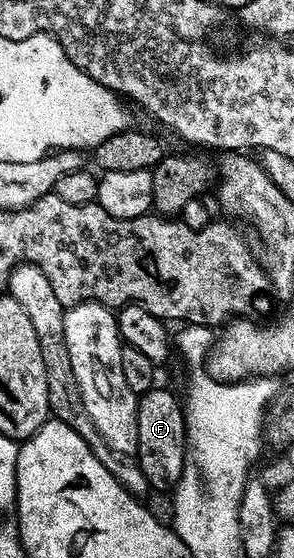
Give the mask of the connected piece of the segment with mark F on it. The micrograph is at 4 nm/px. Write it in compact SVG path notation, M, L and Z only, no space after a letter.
M152 388L138 395L137 461L145 472L148 487L154 490L174 491L189 462L187 416L184 403L171 390Z

